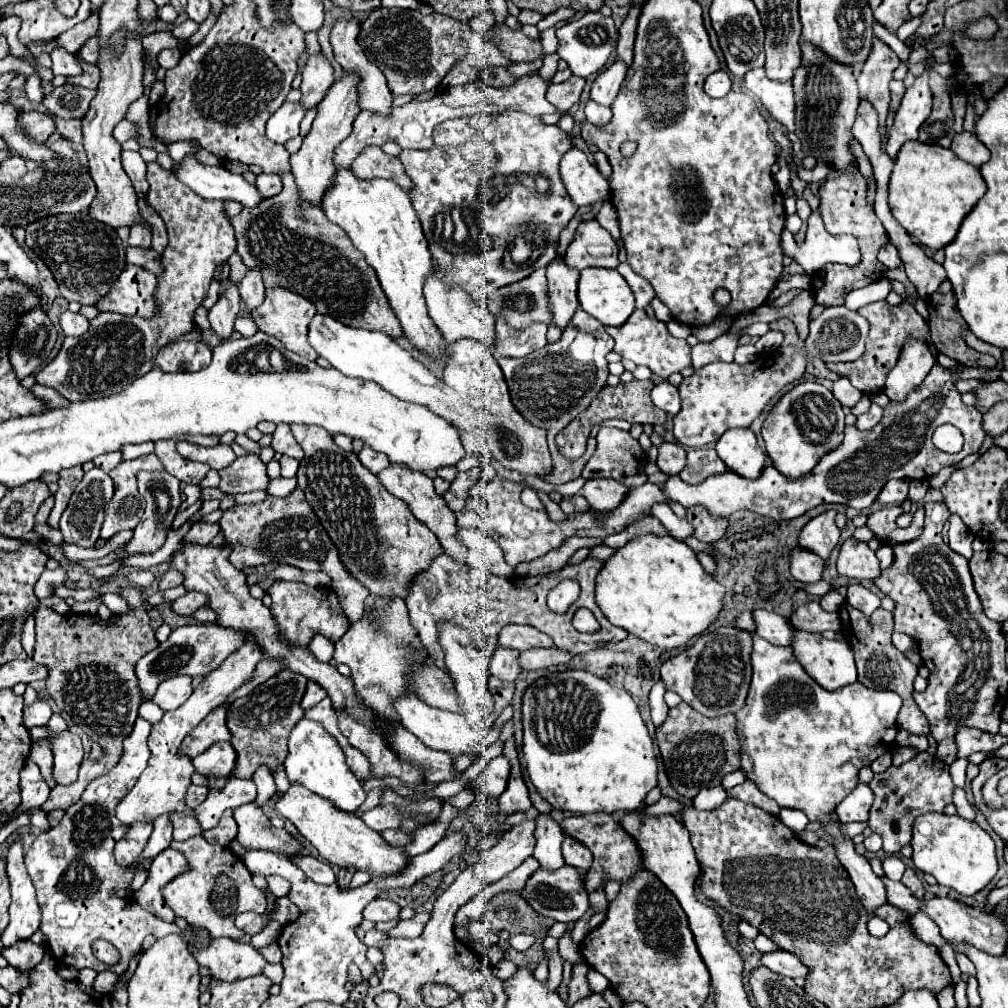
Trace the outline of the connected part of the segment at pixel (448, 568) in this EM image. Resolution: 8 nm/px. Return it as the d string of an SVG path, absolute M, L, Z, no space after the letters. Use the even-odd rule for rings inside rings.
M441 554L437 558L433 558L431 566L419 574L415 574L415 580L411 580L409 592L407 592L407 608L409 608L409 616L413 626L419 632L419 638L423 640L425 648L429 650L429 654L433 656L435 664L439 668L445 670L445 662L443 662L443 652L441 646L437 642L437 622L441 620L449 620L455 624L463 624L465 628L473 630L473 644L485 654L485 658L492 658L497 647L497 634L505 624L527 624L533 626L541 632L545 632L547 636L553 638L555 648L559 650L569 650L571 656L607 646L609 642L619 642L623 638L627 638L629 634L617 626L613 626L605 614L599 610L597 602L595 602L595 578L603 568L603 560L597 558L585 558L579 564L567 564L565 568L557 570L557 572L549 572L543 576L533 576L533 578L497 578L489 572L481 572L475 568L465 570L461 564L453 562L447 554ZM565 578L575 578L581 584L581 598L571 606L571 610L563 616L555 614L549 610L547 606L547 594L551 588L555 588L561 580ZM577 608L587 608L593 612L593 616L599 622L599 632L595 634L581 634L573 628L571 620ZM475 634L485 634L485 638L473 638Z

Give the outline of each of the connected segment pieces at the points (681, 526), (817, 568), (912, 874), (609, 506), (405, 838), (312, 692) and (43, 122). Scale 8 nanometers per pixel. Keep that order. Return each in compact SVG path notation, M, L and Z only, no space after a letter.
M655 503L651 514L658 518L667 532L678 540L692 536L694 528L686 518L676 516L667 503Z
M795 548L791 552L791 574L801 584L819 582L823 578L823 566L825 562L813 552L807 552L803 548Z
M905 870L905 874L903 874L903 878L901 878L901 882L911 890L911 894L917 898L917 900L923 900L923 894L925 894L925 888L923 888L923 882L921 882L921 878L917 876L917 872L915 870Z
M599 478L599 480L587 480L587 484L581 490L581 496L587 498L593 510L613 510L617 508L617 504L621 504L621 500L625 500L625 492L629 492L625 484L617 480Z
M385 830L385 832L381 832L381 836L385 838L385 842L395 844L395 846L407 846L413 840L411 834L405 834L401 830Z
M307 682L307 692L303 696L303 702L301 706L307 710L307 708L313 708L317 702L321 702L323 698L327 696L327 692L319 686L319 684L313 684L313 682Z
M21 112L21 124L29 128L29 134L33 136L33 140L41 140L41 142L47 142L49 134L55 132L53 120L41 112Z

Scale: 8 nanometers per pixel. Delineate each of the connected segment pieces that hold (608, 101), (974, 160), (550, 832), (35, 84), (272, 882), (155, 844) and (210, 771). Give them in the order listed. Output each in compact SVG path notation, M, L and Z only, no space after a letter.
M615 60L607 70L603 70L595 82L593 82L593 100L603 104L603 106L611 106L615 96L619 94L621 90L621 84L625 80L625 74L627 74L627 66L623 60Z
M961 132L961 134L955 134L953 138L953 144L951 144L951 150L965 162L973 164L973 166L981 166L989 160L989 150L985 148L985 144L981 144L977 140L975 134L971 132Z
M539 814L535 820L537 820L537 830L535 830L537 846L535 846L533 858L539 862L541 868L553 872L553 870L565 866L563 856L561 856L563 832L549 814Z
M35 74L27 76L27 82L25 82L23 90L25 90L25 94L31 102L37 104L37 102L43 100L43 92L41 92L41 86L39 86L39 76L35 76Z
M269 876L267 878L269 882L269 892L275 896L275 898L281 898L281 896L287 896L289 894L289 882L287 880L281 880L279 876Z
M169 814L159 816L153 826L155 826L155 828L153 828L153 834L149 836L149 842L145 844L143 852L141 852L127 868L135 868L137 864L141 864L141 862L145 862L145 860L153 860L159 852L163 852L163 850L169 846L171 834L173 834L173 828L171 828L171 822L169 822Z
M217 742L209 746L205 752L195 756L191 762L197 772L205 778L227 778L235 768L237 754L229 742Z

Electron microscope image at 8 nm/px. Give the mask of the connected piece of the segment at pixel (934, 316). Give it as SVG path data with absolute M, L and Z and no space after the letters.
M945 280L927 302L927 308L931 314L931 320L929 320L931 340L937 352L961 362L963 366L995 368L997 360L993 356L975 352L963 342L961 338L963 318L957 310L953 310L953 304L955 304L953 290L951 290L949 280Z

